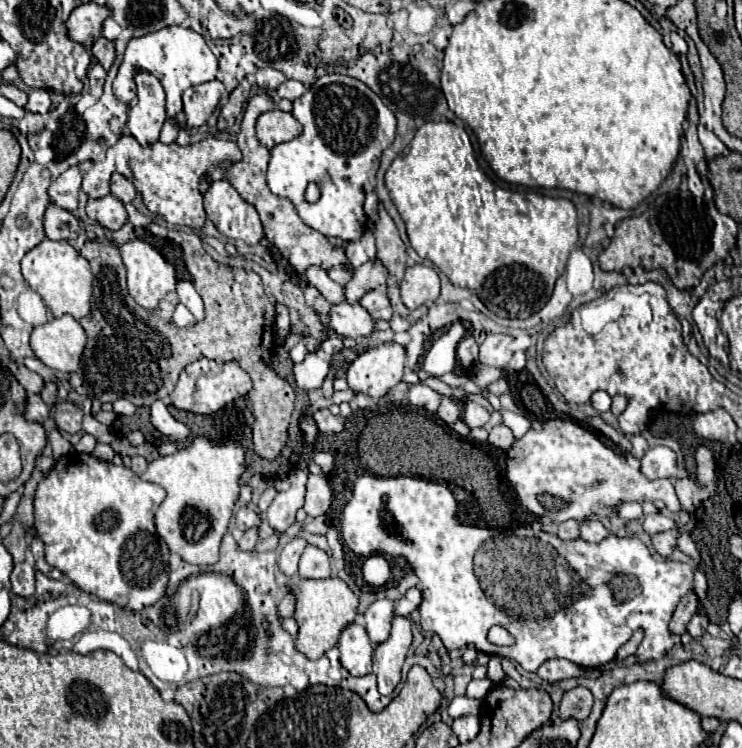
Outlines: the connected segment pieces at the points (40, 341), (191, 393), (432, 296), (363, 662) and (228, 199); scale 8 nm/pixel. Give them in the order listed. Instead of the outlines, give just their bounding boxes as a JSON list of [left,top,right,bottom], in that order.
[[30,314,86,372],[170,358,252,414],[400,264,440,310],[340,624,372,676],[204,180,264,245]]

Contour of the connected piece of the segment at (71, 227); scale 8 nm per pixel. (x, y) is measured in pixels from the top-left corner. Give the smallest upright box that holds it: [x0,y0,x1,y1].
[44,204,80,240]

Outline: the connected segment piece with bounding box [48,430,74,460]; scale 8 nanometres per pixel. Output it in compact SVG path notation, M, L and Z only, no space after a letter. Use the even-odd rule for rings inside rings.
M52 430L50 434L48 434L48 442L50 442L50 446L52 446L52 452L54 452L54 460L58 460L60 456L64 456L64 454L70 454L72 450L74 450L74 446L58 432L58 430Z

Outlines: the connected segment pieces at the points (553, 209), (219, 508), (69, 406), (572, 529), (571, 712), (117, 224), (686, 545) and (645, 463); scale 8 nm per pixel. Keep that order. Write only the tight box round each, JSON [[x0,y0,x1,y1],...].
[[386,120,578,318],[140,436,244,566],[54,402,84,434],[558,520,580,540],[560,686,592,720],[86,194,128,230],[677,534,700,563],[640,446,686,480]]

